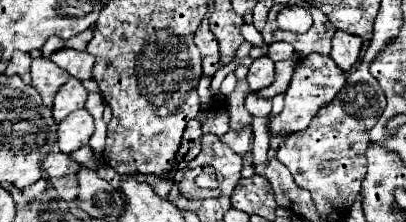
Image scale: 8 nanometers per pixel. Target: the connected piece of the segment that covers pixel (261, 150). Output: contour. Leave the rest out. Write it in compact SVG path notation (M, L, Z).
M254 117L251 128L253 128L253 164L269 162L269 156L267 156L267 150L269 150L267 120L257 120Z

